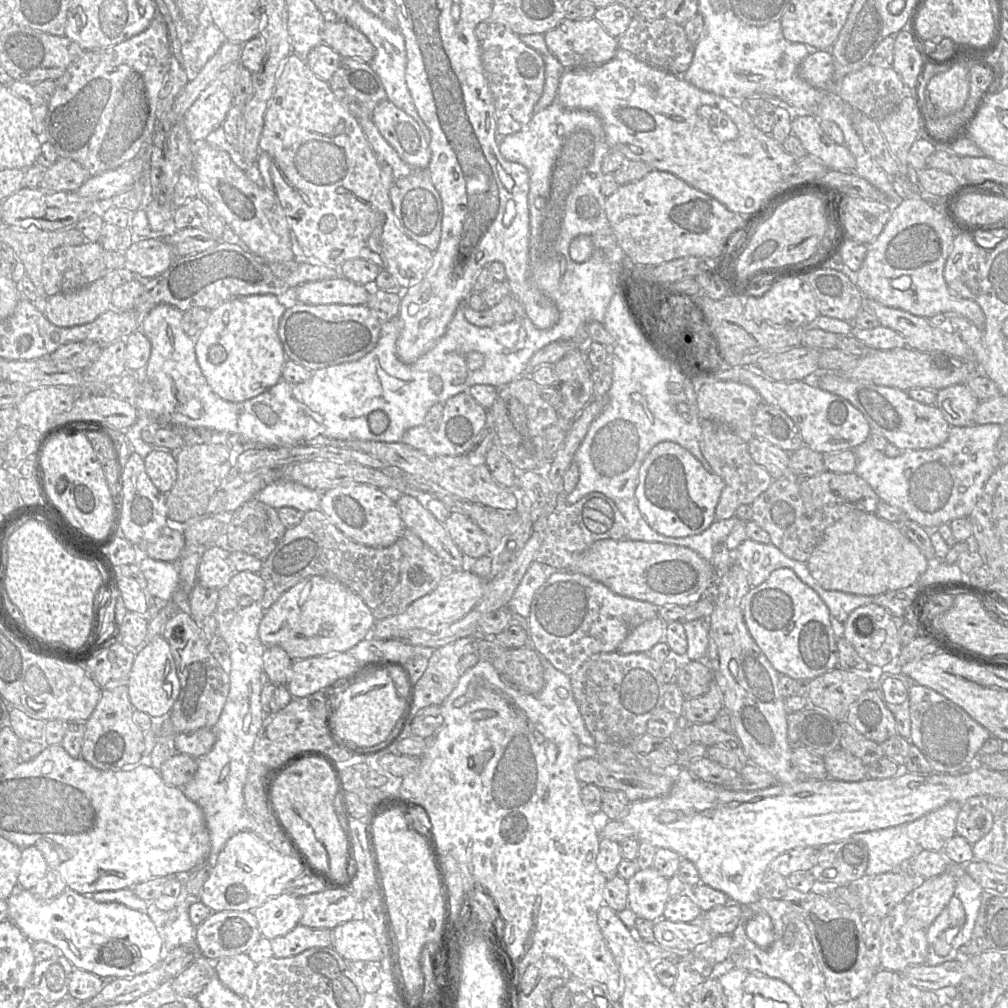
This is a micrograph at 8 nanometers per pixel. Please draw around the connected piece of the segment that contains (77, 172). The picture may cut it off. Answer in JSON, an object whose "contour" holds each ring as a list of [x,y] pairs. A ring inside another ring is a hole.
{"contour":[[[58,158],[53,166],[44,169],[38,188],[50,192],[76,192],[89,177],[88,171],[78,162]]]}

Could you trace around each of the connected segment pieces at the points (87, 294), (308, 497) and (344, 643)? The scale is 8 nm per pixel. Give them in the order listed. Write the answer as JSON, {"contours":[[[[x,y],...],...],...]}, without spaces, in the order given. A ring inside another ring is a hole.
{"contours":[[[[103,278],[75,292],[58,293],[32,302],[54,325],[72,327],[94,321],[111,307],[112,289]]],[[[279,480],[267,485],[256,498],[277,510],[292,507],[306,513],[320,509],[322,496],[322,491],[310,489],[296,482]]],[[[315,575],[286,590],[269,609],[265,610],[258,635],[265,647],[279,646],[286,651],[292,661],[295,661],[332,652],[347,652],[369,637],[374,625],[372,610],[359,595],[334,578]]]]}

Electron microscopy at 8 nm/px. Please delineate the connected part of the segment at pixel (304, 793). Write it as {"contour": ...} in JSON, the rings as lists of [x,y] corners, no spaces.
{"contour":[[[310,757],[285,770],[274,782],[272,801],[284,826],[300,846],[309,865],[328,881],[342,884],[349,861],[349,844],[337,816],[338,788],[330,766]]]}

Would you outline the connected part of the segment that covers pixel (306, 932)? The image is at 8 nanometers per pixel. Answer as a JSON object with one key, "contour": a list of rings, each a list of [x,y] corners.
{"contour":[[[298,924],[284,936],[271,940],[273,956],[288,958],[313,947],[331,947],[332,930]]]}

